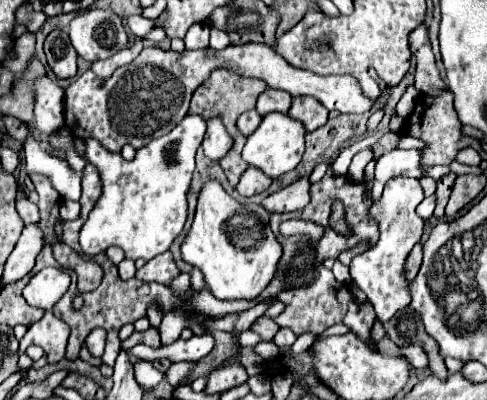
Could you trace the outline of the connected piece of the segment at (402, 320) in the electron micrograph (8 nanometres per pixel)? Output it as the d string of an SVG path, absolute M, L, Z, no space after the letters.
M402 308L400 312L396 312L396 316L392 316L388 322L384 322L384 330L398 346L404 346L404 344L422 346L428 354L432 374L436 374L440 378L448 376L444 358L440 356L438 342L432 336L428 336L428 332L424 330L424 324L420 320L420 314L416 310Z

